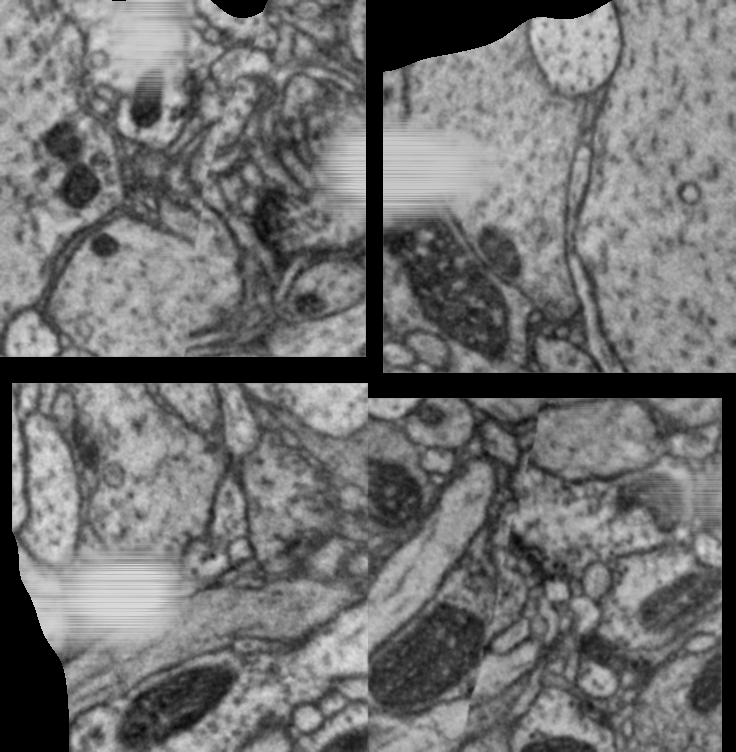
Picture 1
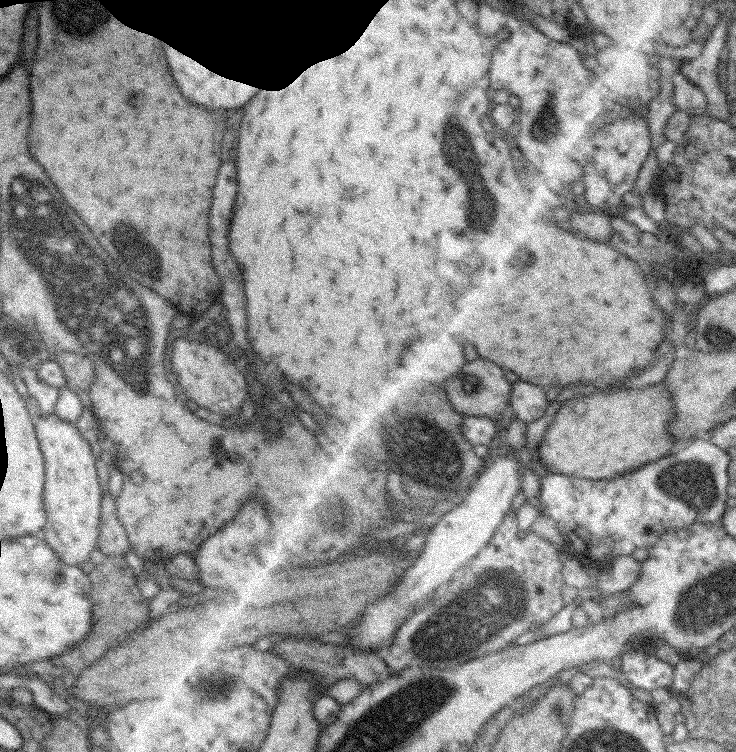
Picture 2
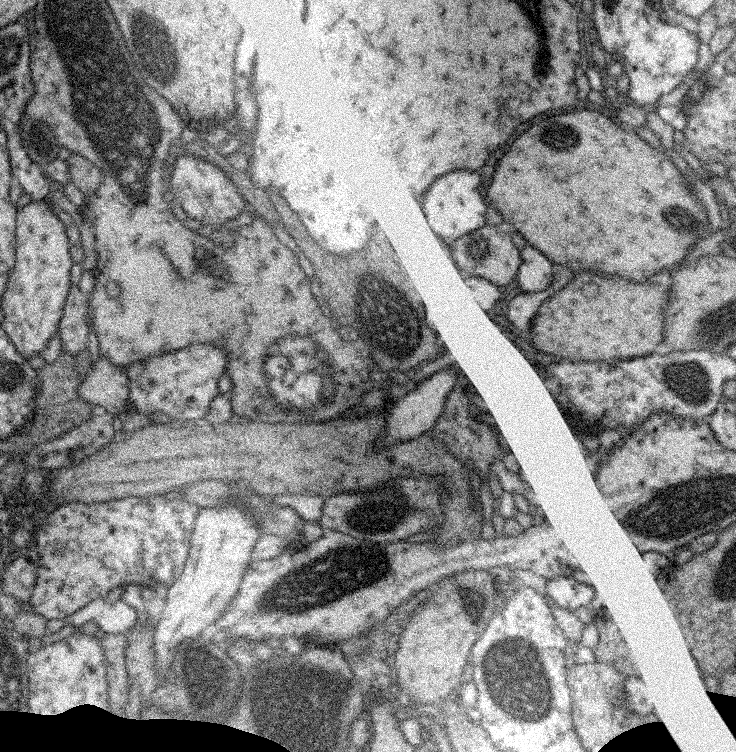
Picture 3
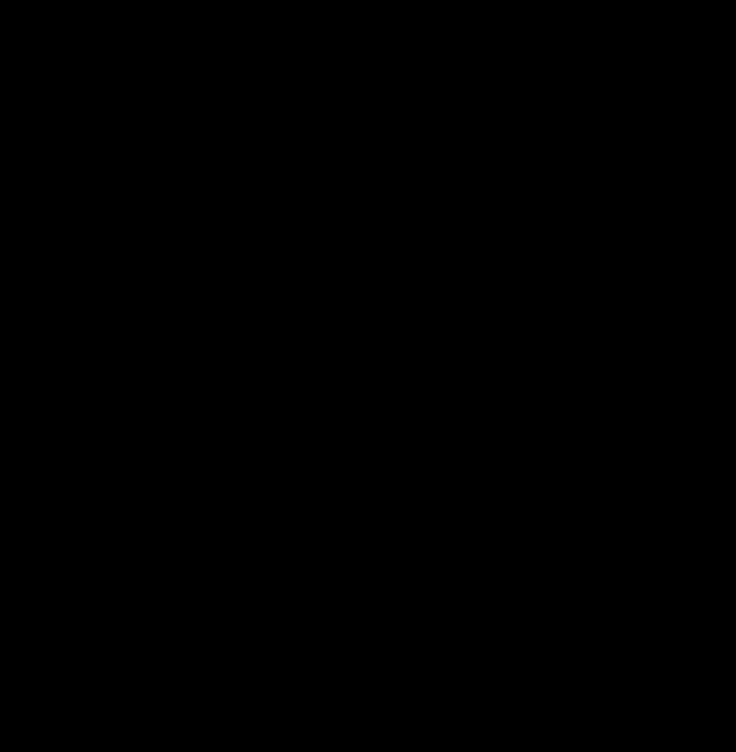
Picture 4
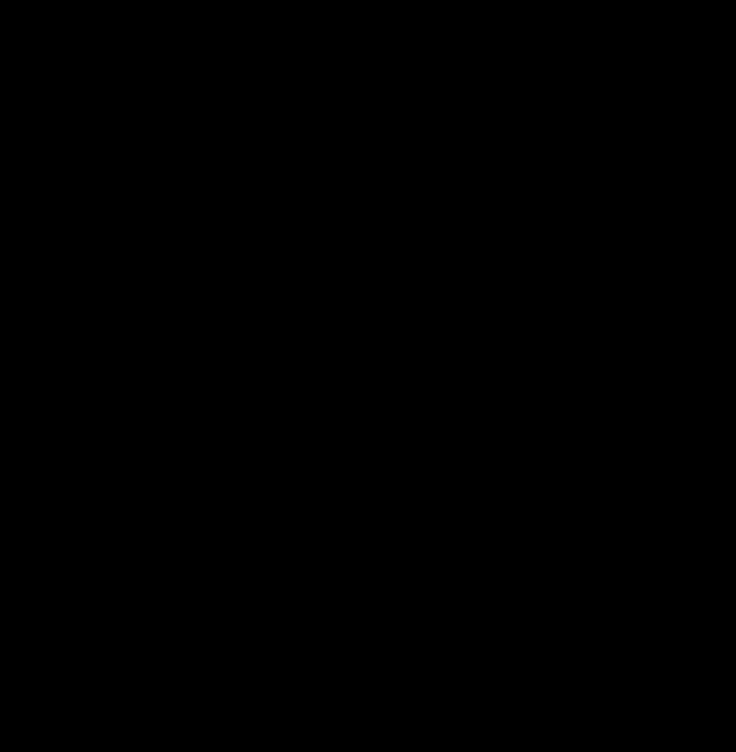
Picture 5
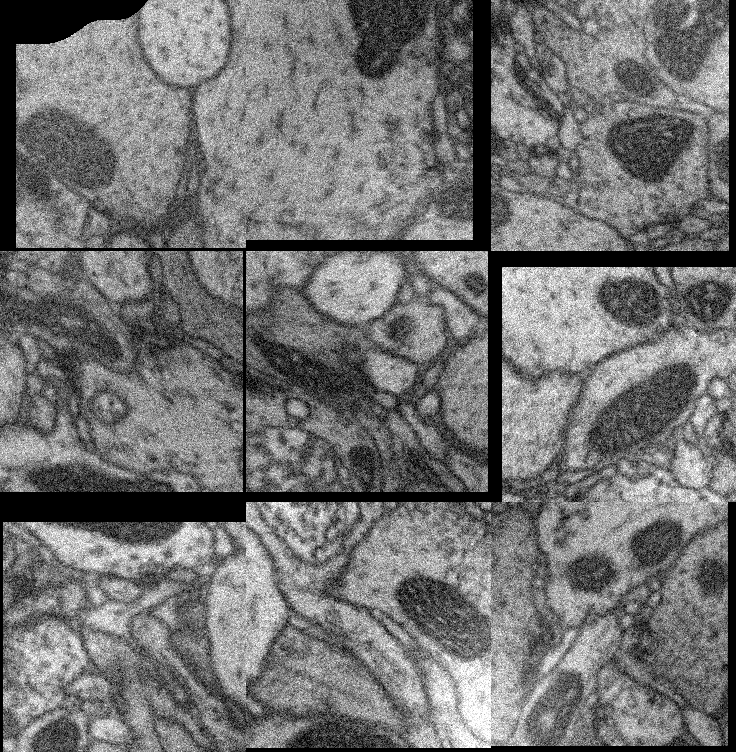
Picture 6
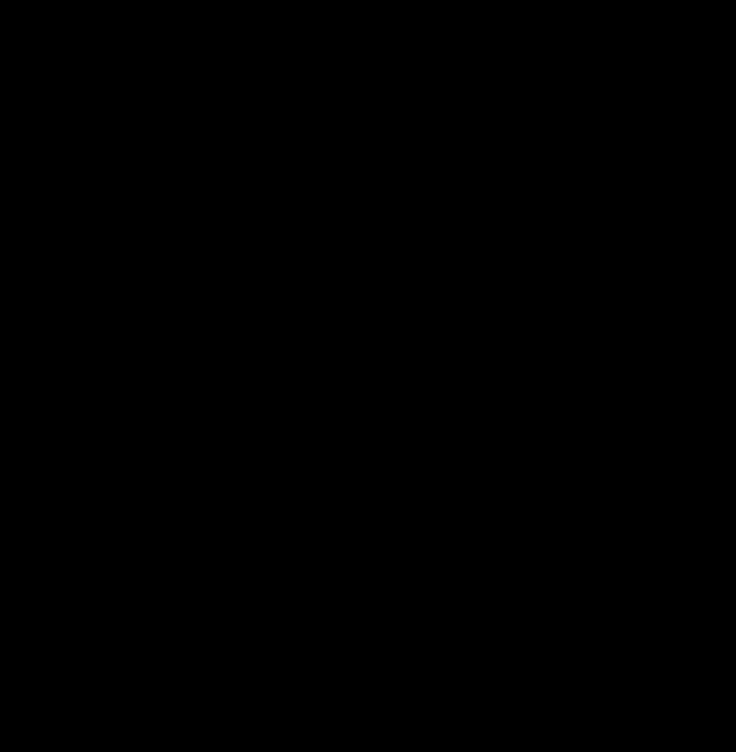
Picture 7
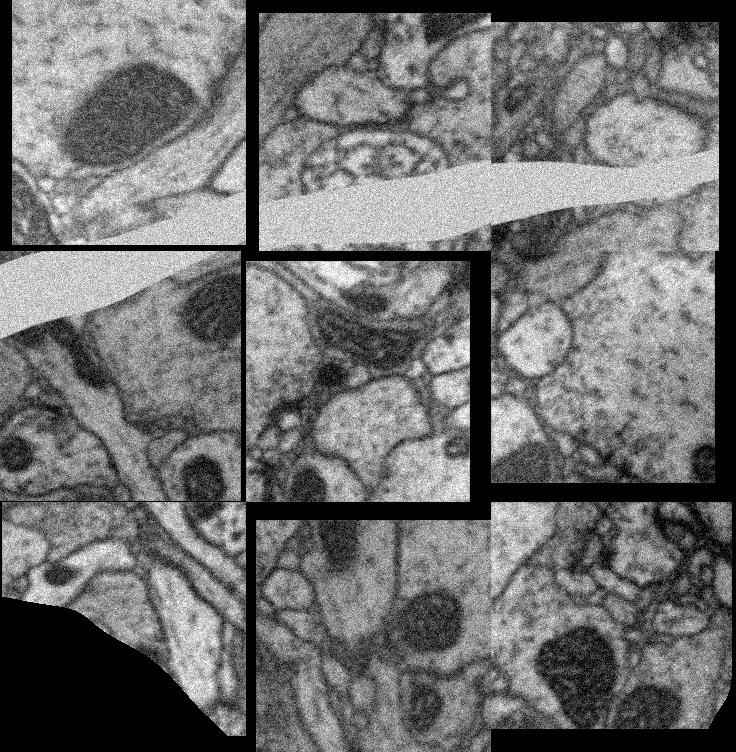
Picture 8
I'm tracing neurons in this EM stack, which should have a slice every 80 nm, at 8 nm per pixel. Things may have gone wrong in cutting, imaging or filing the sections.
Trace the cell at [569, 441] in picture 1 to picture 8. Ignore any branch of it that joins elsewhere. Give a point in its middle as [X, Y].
[359, 425]

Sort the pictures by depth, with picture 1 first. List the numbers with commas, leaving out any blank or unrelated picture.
1, 2, 3, 6, 8

